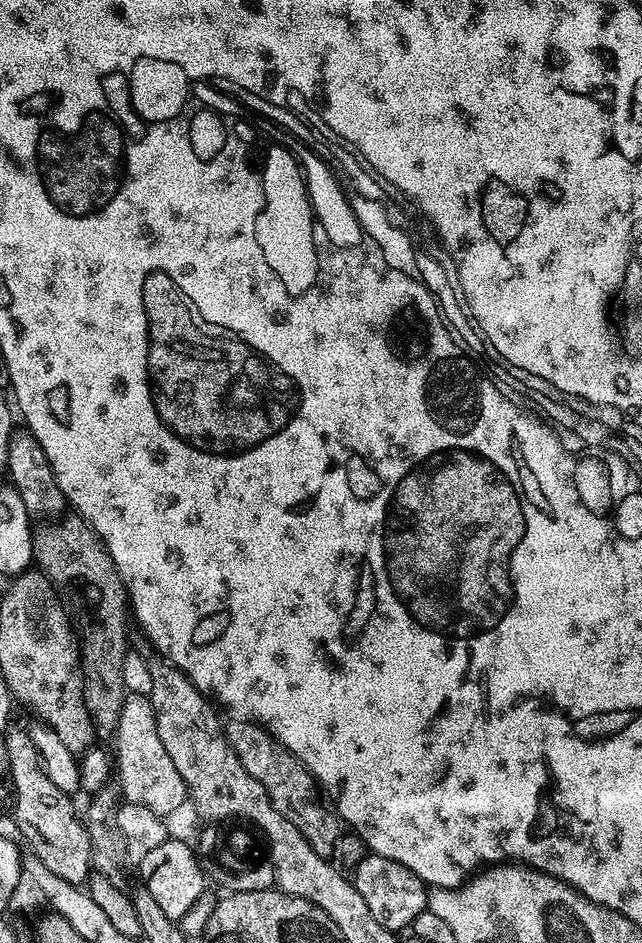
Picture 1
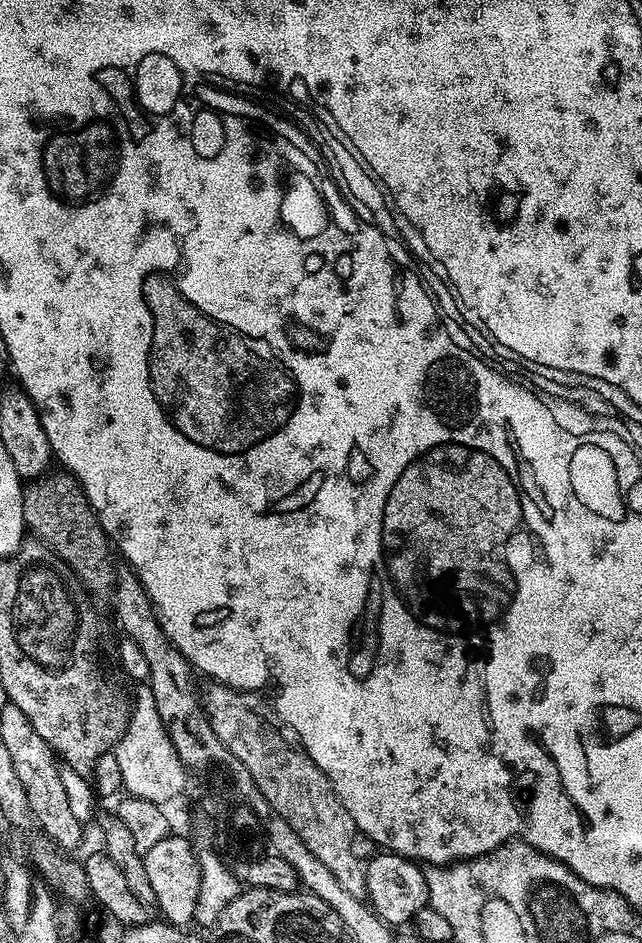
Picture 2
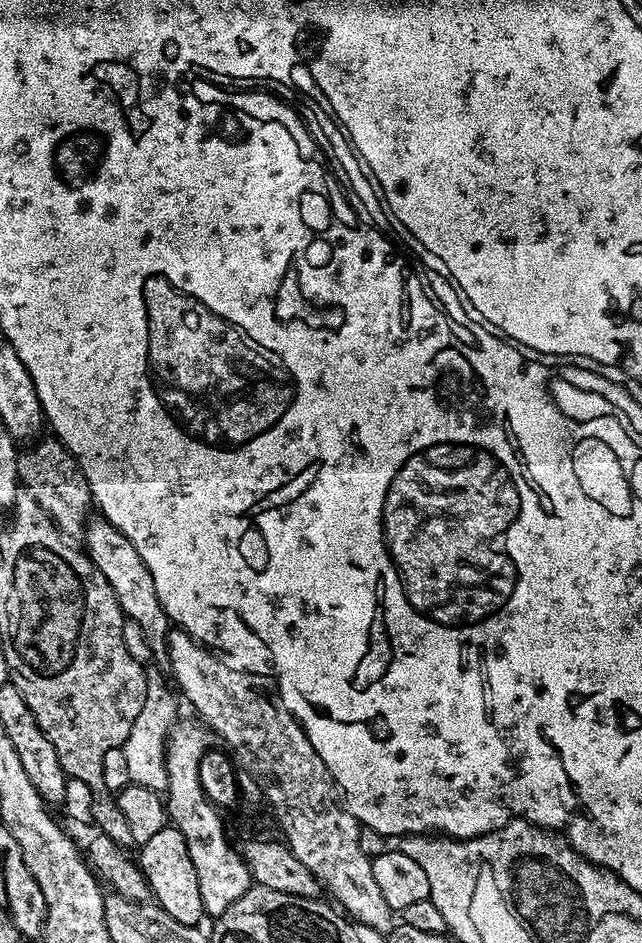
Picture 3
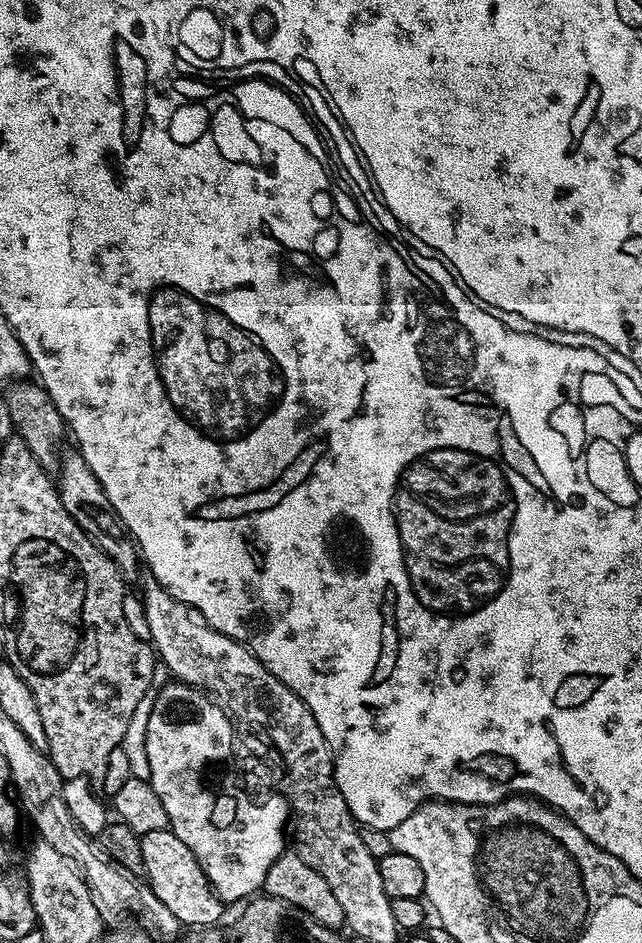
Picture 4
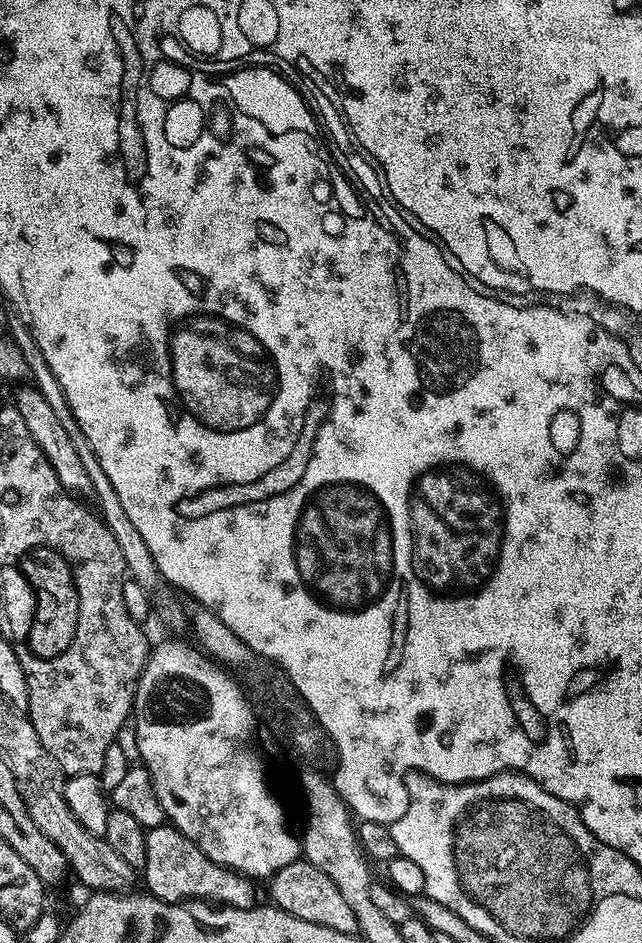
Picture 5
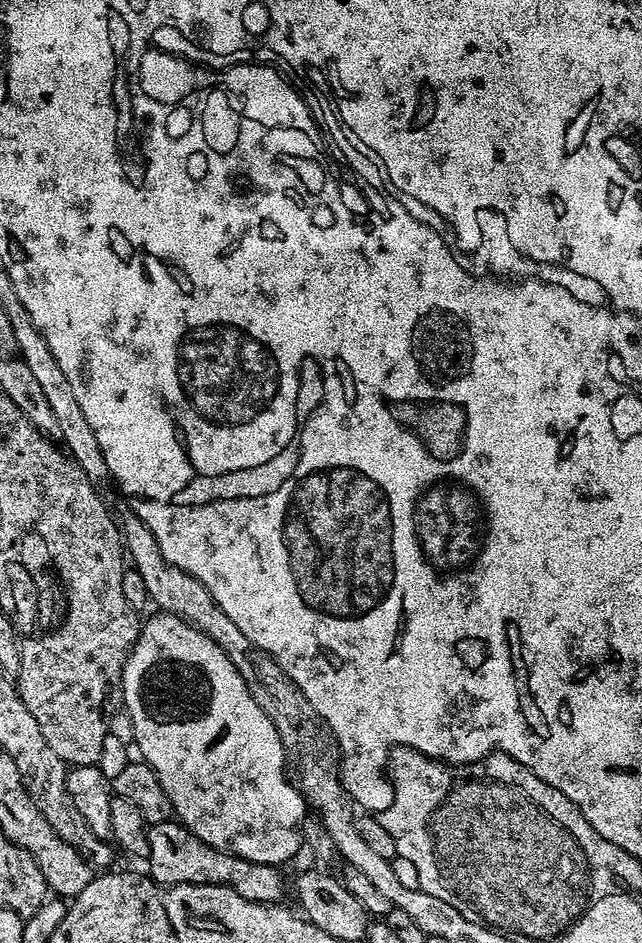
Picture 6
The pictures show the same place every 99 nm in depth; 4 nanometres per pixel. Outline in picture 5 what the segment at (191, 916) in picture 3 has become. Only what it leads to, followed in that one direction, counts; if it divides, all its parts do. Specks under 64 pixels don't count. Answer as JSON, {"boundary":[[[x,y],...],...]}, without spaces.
{"boundary":[[[171,826],[147,829],[146,866],[142,870],[142,880],[148,883],[147,891],[165,900],[168,904],[181,902],[207,902],[213,906],[226,908],[253,907],[252,888],[247,879],[231,868],[215,864],[190,838]]]}

